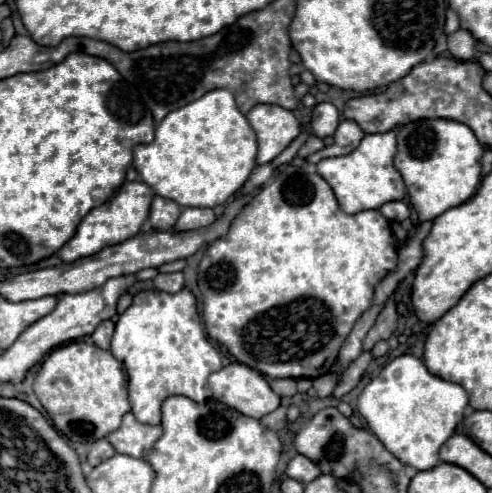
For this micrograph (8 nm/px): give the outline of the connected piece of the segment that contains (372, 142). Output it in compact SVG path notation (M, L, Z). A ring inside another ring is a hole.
M396 129L378 134L366 134L358 148L346 156L324 158L316 164L318 174L330 184L336 194L340 208L346 214L356 214L360 210L380 208L386 202L402 200L406 194L404 180L400 172L394 168L392 160L396 156Z

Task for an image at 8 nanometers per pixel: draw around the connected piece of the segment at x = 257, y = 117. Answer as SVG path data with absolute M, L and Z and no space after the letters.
M256 104L246 118L258 136L258 164L272 162L300 134L294 114L276 104Z

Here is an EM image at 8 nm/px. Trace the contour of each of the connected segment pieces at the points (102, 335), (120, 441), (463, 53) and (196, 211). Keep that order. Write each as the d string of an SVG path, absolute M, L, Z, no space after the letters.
M104 320L102 324L98 324L98 328L94 330L92 334L92 340L98 348L102 350L108 350L110 348L110 338L114 334L114 322L112 320Z
M128 412L122 418L122 426L108 434L108 442L116 448L118 454L144 458L150 452L150 448L154 446L154 442L158 440L158 436L162 436L160 424L156 424L156 426L142 424L134 418L132 412Z
M456 30L448 34L448 52L462 62L472 60L474 56L474 38L470 36L468 30Z
M184 208L174 230L196 230L196 228L212 224L214 220L216 216L212 208Z

